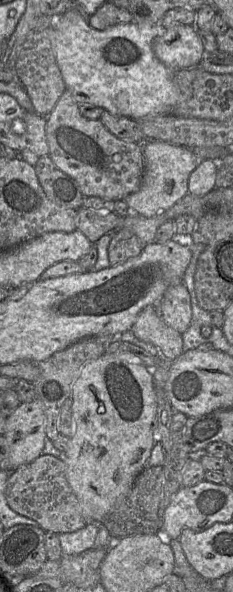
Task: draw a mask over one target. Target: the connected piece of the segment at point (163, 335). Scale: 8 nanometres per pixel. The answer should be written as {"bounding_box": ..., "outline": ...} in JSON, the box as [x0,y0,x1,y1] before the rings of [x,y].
{"bounding_box":[132,305,183,362],"outline":[[[156,305],[145,308],[132,327],[137,338],[158,348],[159,360],[173,362],[183,353],[183,336],[161,318]]]}

